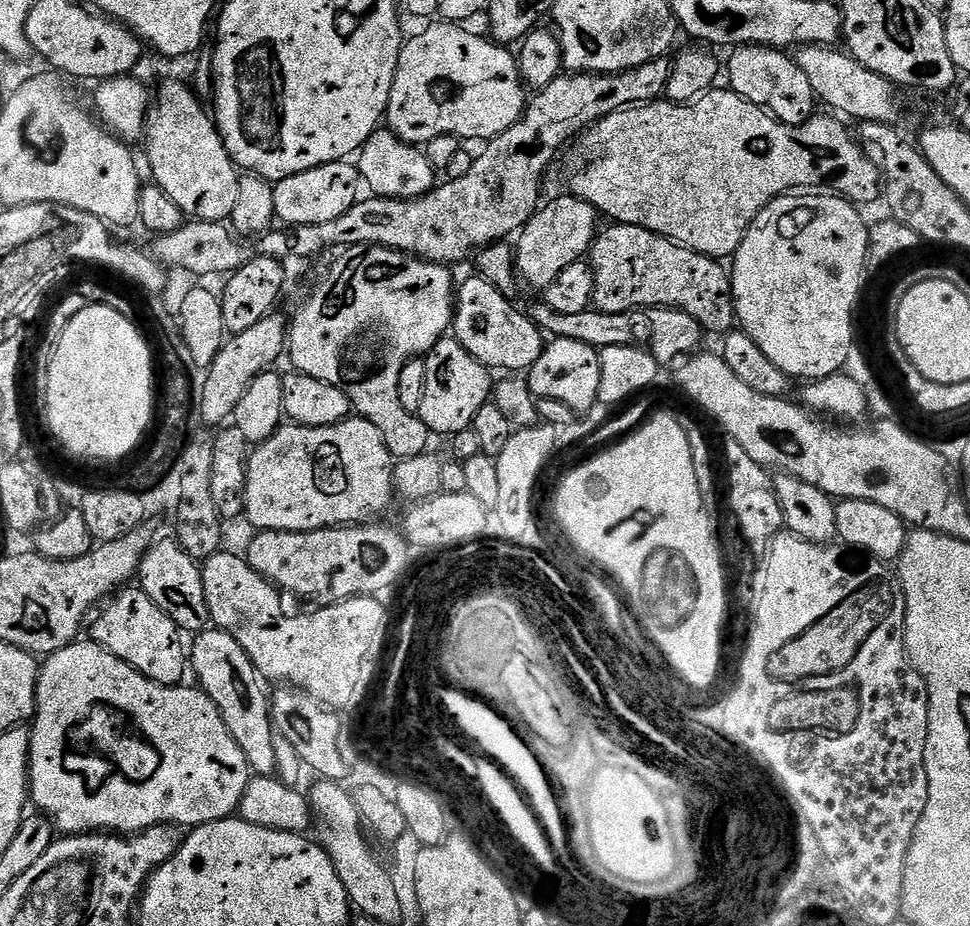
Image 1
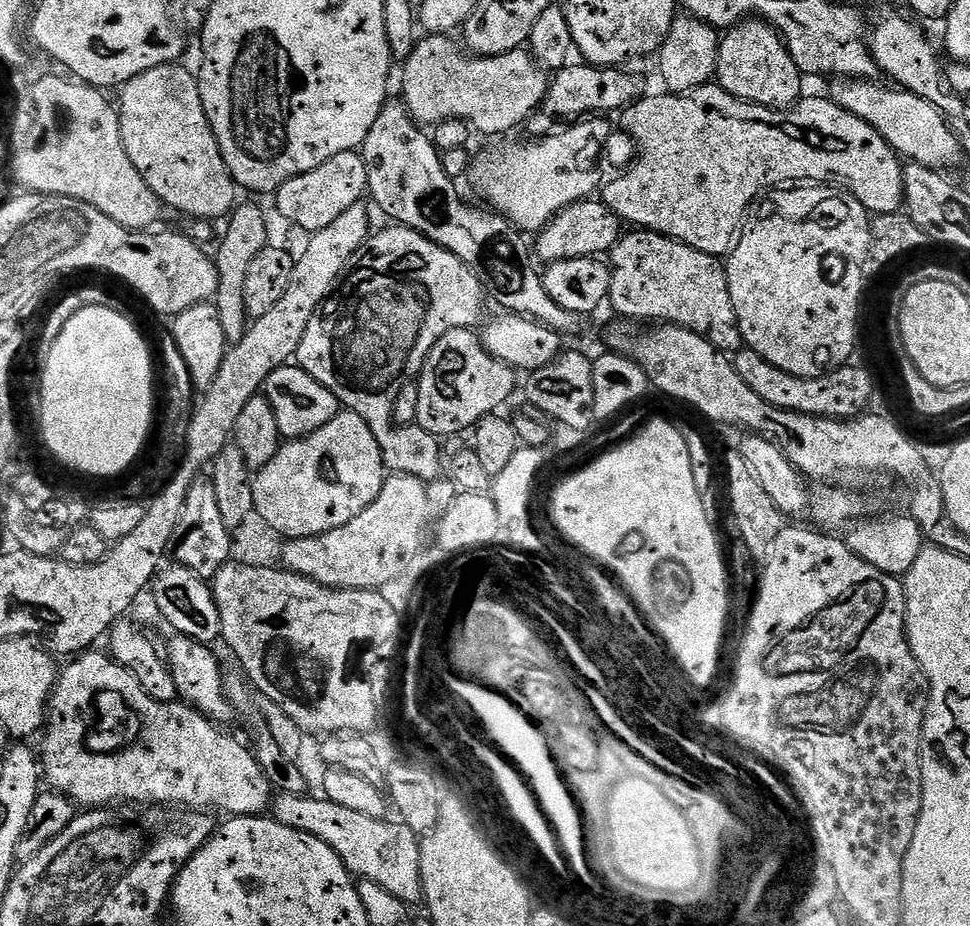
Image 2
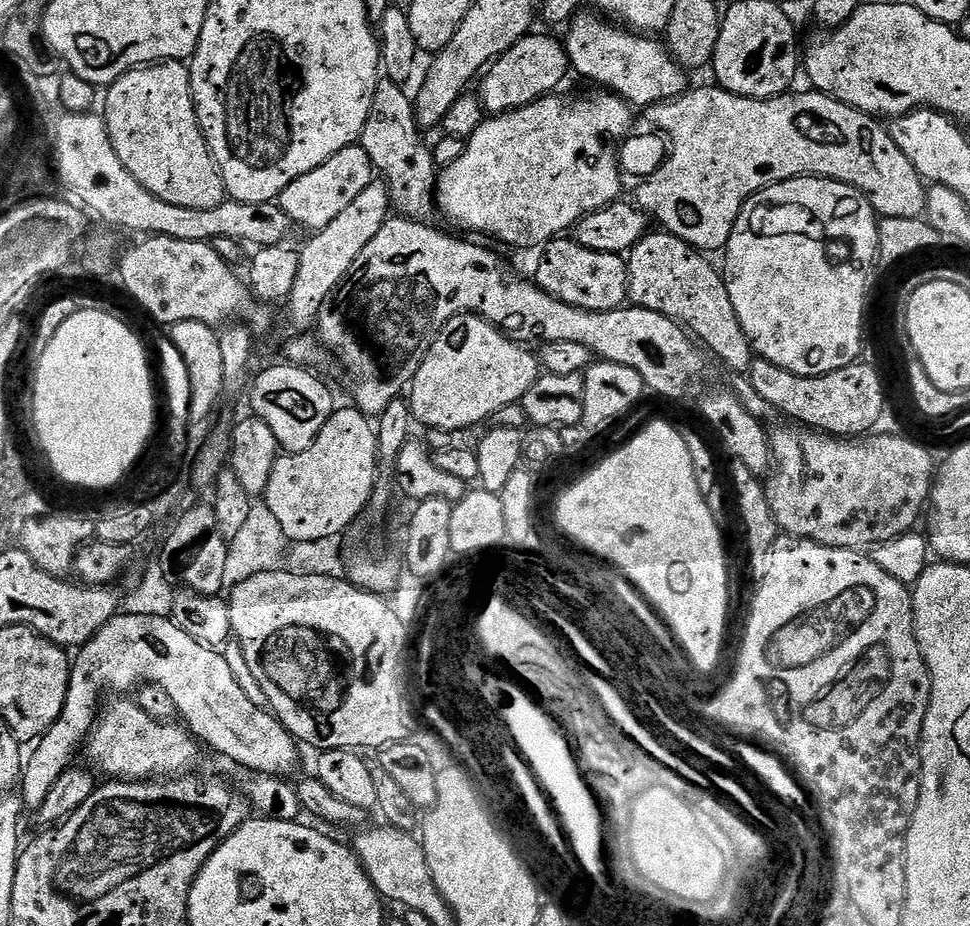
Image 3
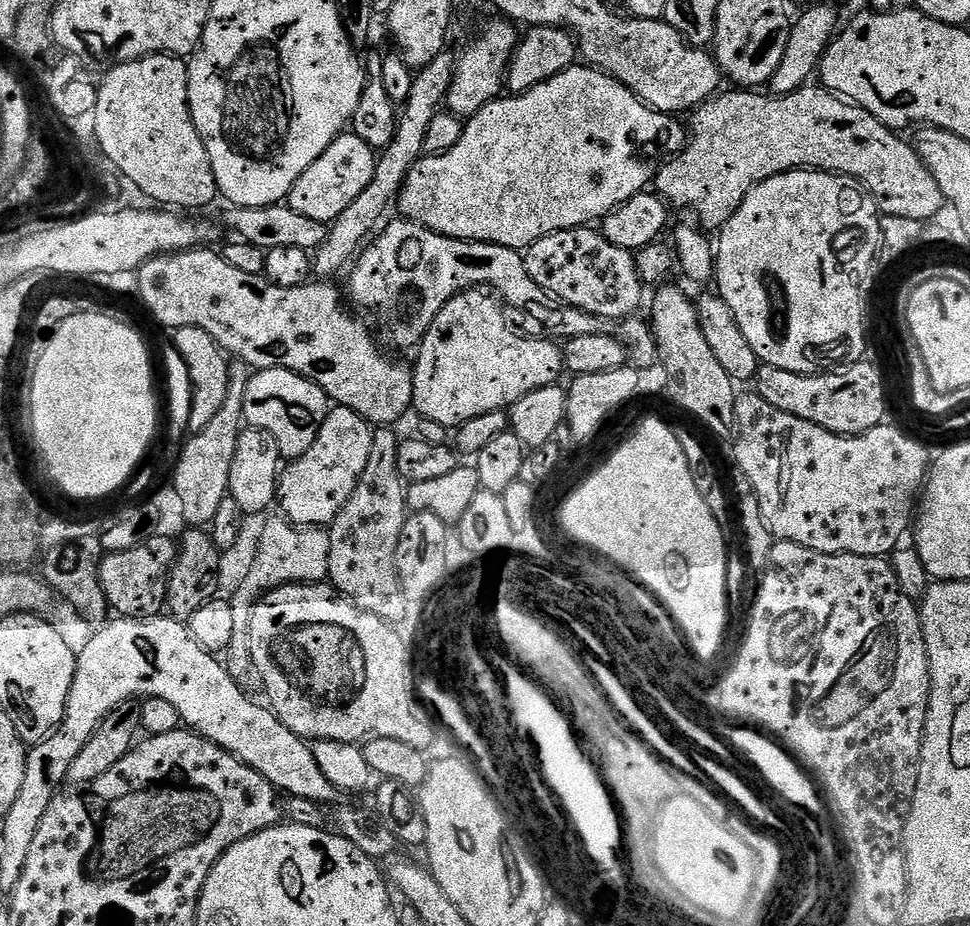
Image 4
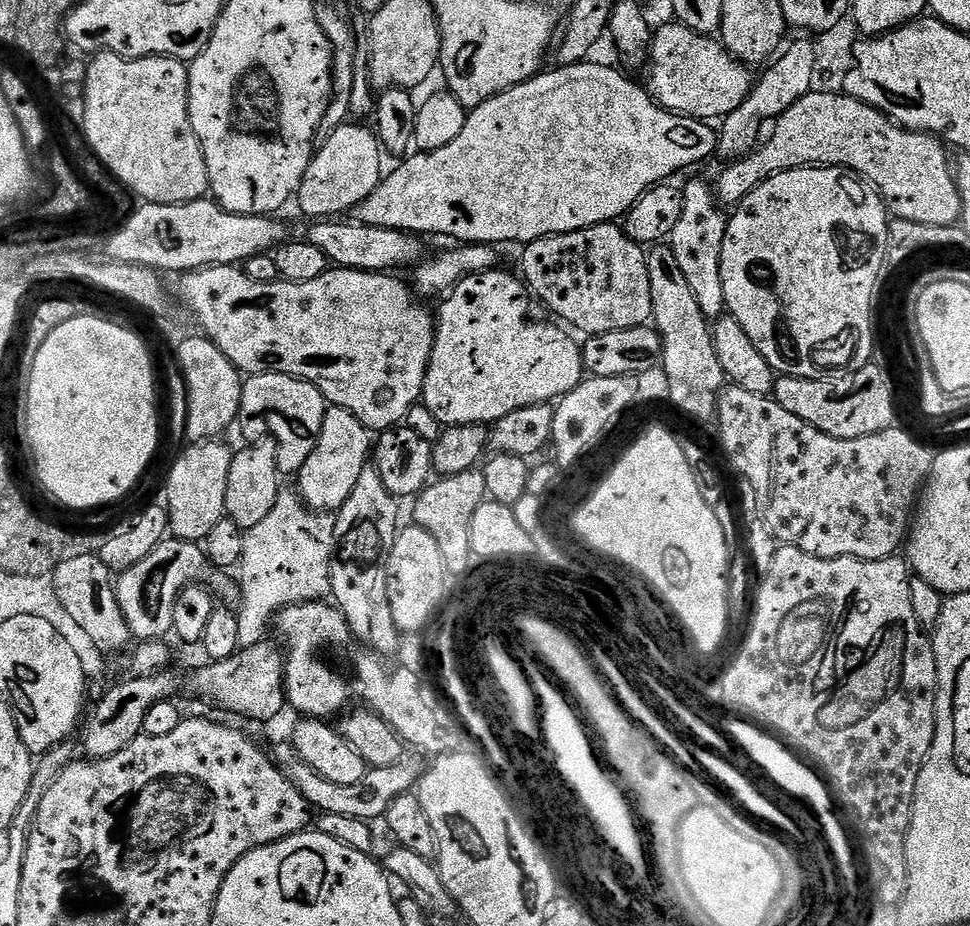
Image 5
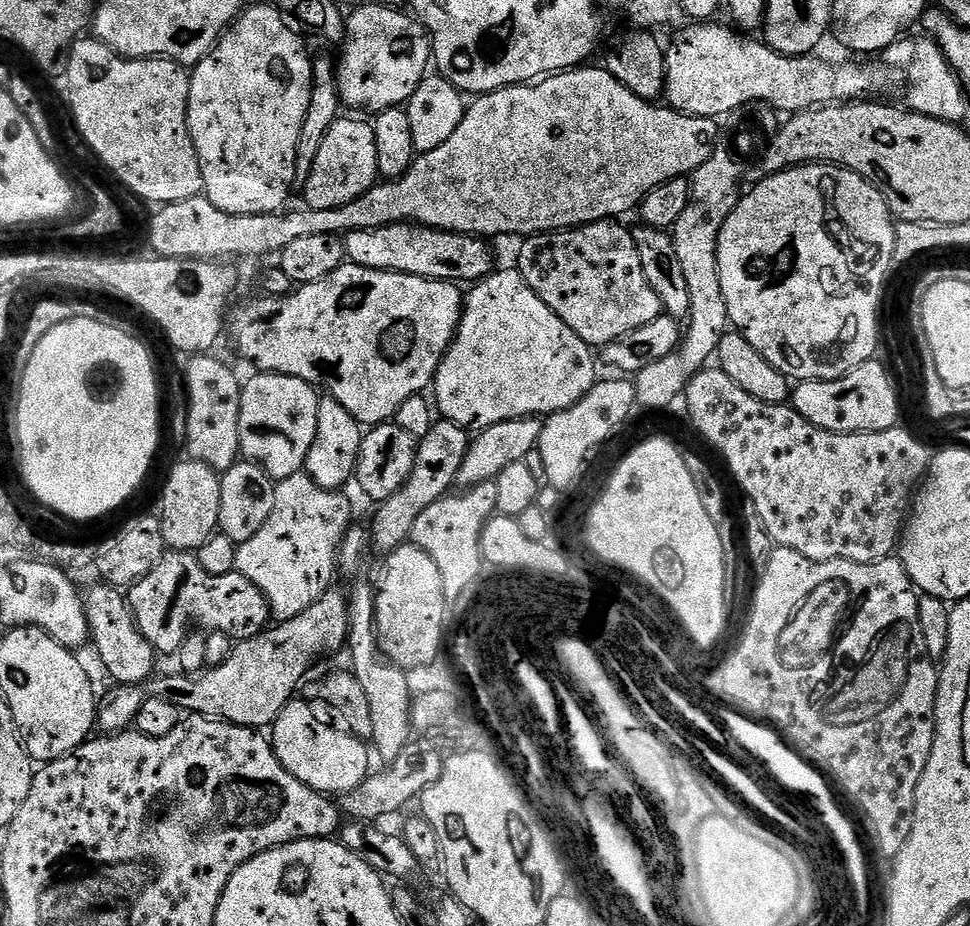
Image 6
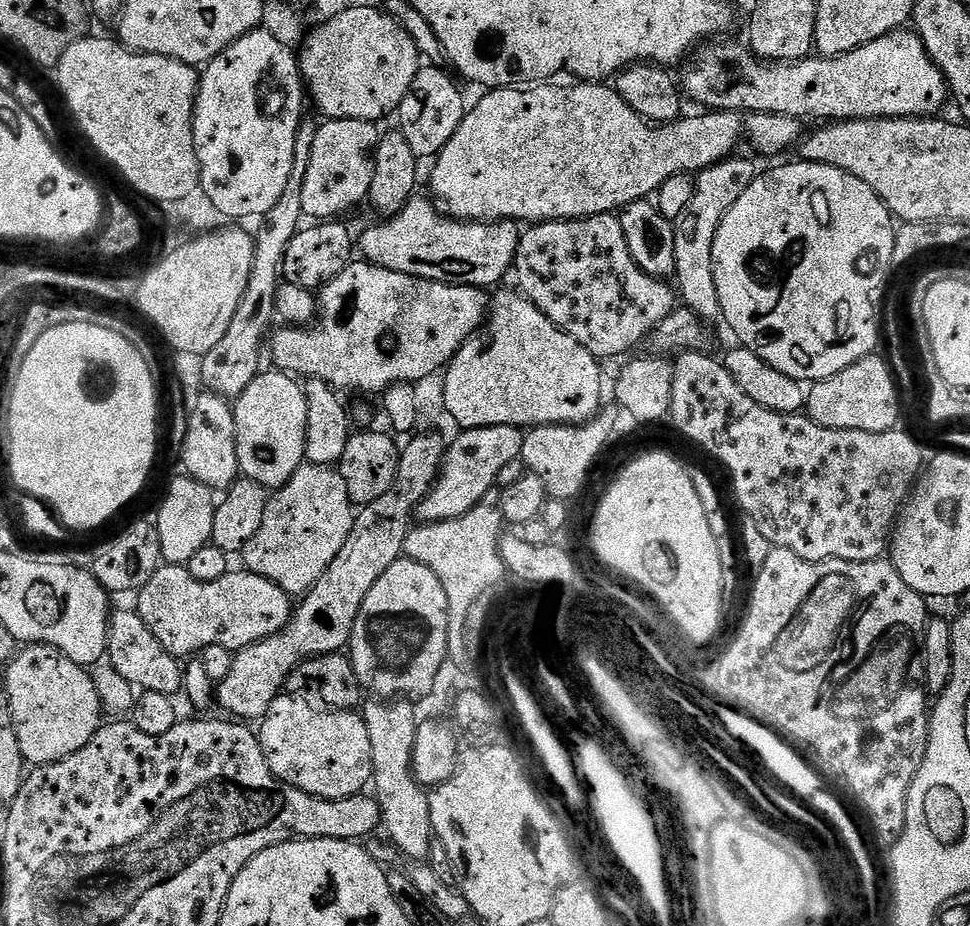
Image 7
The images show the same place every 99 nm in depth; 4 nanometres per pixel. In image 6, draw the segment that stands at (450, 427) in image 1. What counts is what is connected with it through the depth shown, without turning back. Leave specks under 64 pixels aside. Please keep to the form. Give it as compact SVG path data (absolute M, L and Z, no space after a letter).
M519 267L504 268L501 272L500 269L493 270L489 276L475 281L469 288L472 289L467 289L464 297L464 312L460 315L460 325L456 327L456 337L449 344L448 352L442 358L434 381L434 393L436 392L434 404L438 412L438 407L440 407L439 415L443 419L459 424L467 430L483 430L507 420L547 418L577 404L598 383L596 360L592 357L595 356L593 349L589 348L586 342L582 342L582 338L578 338L578 334L574 334L574 330L570 330L570 326L566 326L566 322L562 322L562 318L558 318L558 314L554 314L554 310L550 310L550 306L546 306L546 302L542 302L542 298L538 298L538 294L534 294L534 290L530 290L530 286L526 286L526 278L522 278Z

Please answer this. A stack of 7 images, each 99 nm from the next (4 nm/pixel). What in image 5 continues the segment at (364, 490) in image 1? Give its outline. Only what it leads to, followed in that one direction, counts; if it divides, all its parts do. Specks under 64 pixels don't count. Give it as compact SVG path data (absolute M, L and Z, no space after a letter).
M329 407L324 414L322 434L318 438L314 454L306 458L298 473L300 499L312 510L335 513L346 502L346 498L350 498L350 490L354 490L354 485L358 483L358 474L369 467L373 448L373 433L365 424L358 422L358 418L350 414L350 410Z

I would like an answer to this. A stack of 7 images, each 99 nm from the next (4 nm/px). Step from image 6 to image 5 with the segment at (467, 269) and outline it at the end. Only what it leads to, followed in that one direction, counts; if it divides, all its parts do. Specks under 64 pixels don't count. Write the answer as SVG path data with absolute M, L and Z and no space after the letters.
M316 222L313 224L316 224L313 226L312 229L309 230L308 233L306 233L306 239L308 241L309 244L313 244L314 246L318 246L318 250L322 250L322 254L326 254L328 256L329 261L331 261L331 263L333 265L335 265L335 267L338 268L356 268L357 270L359 270L359 272L382 272L382 273L387 273L389 270L396 270L396 269L392 269L392 268L404 268L407 266L407 264L416 264L419 265L421 263L422 260L422 255L420 256L420 244L417 239L417 237L415 235L413 235L413 233L410 232L395 232L394 229L392 228L365 228L363 226L357 226L355 223L352 224L340 224L340 223L344 223L344 222Z

